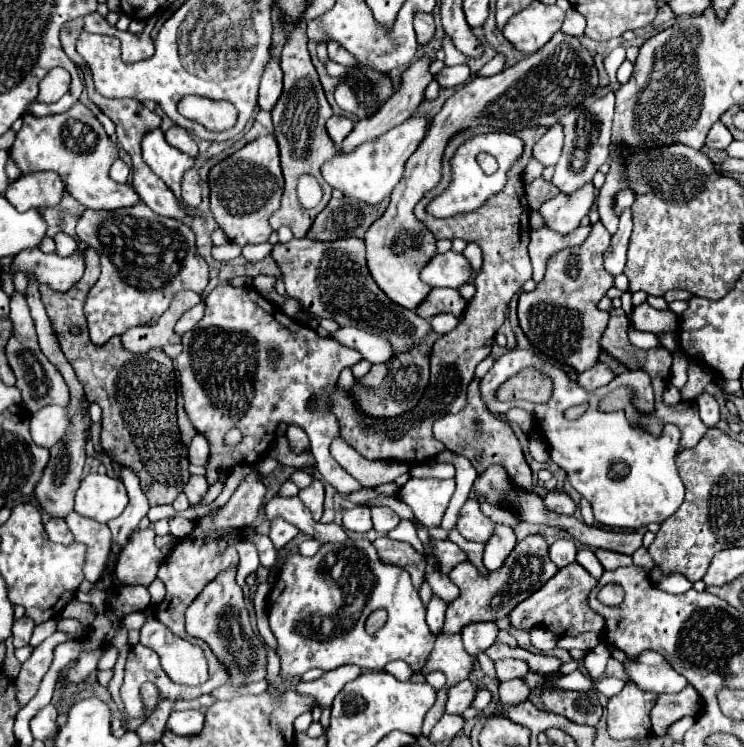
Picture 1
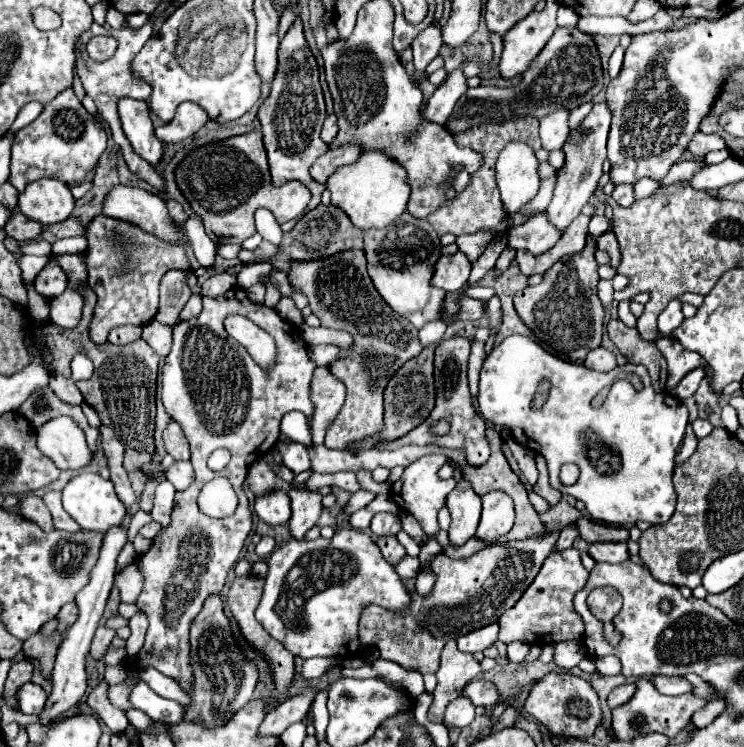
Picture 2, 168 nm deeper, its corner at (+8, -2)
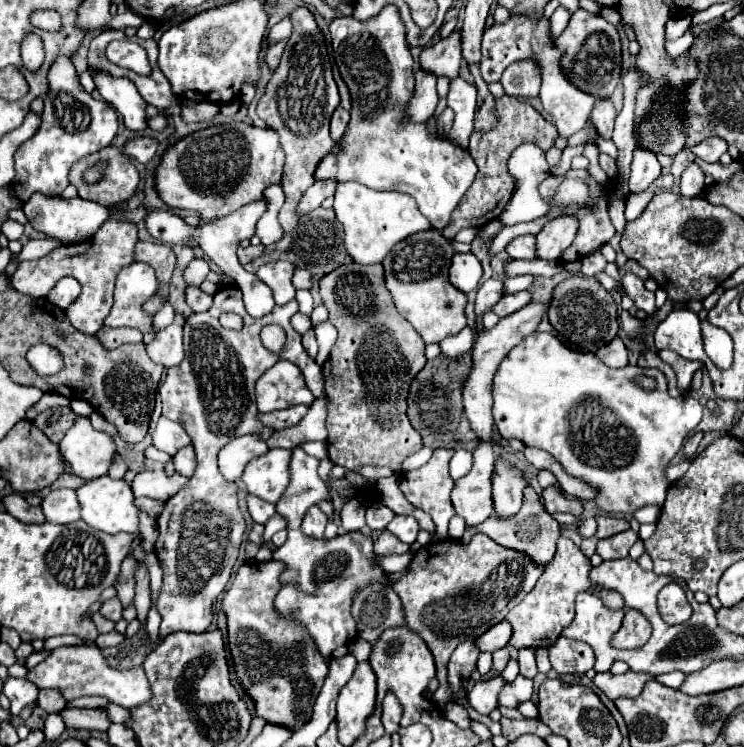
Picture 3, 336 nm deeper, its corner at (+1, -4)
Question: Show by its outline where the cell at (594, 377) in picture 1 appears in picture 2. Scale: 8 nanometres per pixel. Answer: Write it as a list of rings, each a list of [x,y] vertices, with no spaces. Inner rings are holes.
[[[602,346],[590,350],[588,356],[586,356],[586,360],[584,360],[584,364],[586,364],[586,368],[598,370],[598,372],[610,372],[612,368],[618,366],[616,356],[614,356],[610,350],[602,348]]]

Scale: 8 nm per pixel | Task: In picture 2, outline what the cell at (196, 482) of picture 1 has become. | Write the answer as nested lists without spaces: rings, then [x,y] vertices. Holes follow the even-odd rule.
[[[176,460],[170,468],[166,468],[164,476],[166,476],[166,480],[170,480],[174,484],[176,490],[180,490],[180,488],[188,488],[192,484],[194,470],[192,470],[190,460]]]

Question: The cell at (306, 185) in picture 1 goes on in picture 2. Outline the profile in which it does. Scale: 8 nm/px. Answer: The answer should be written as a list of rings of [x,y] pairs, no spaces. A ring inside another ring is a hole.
[[[252,130],[248,134],[224,138],[210,142],[206,146],[198,146],[186,154],[186,158],[174,170],[176,186],[186,196],[194,214],[206,222],[206,232],[216,240],[242,244],[246,238],[254,234],[254,212],[264,206],[272,210],[280,224],[300,216],[306,210],[310,199],[310,191],[298,181],[291,181],[284,186],[274,186],[270,180],[268,158],[262,144],[262,132]]]

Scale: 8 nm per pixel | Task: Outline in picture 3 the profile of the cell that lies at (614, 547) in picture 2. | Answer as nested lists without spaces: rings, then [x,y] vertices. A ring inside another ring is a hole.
[[[627,530],[623,534],[615,534],[607,540],[599,540],[597,544],[597,554],[603,560],[617,560],[617,558],[627,558],[629,548],[637,542],[637,534],[633,530]]]

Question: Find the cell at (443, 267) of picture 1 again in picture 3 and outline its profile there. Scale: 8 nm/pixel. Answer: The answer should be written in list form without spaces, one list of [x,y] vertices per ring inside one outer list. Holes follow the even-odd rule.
[[[467,252],[467,254],[455,254],[451,260],[451,268],[449,268],[449,280],[451,284],[461,290],[461,292],[471,292],[477,288],[479,278],[481,278],[483,270],[479,260]]]

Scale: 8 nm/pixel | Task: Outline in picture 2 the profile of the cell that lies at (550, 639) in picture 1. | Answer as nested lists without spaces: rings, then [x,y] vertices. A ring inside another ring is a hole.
[[[512,642],[512,644],[508,644],[508,660],[510,662],[522,662],[524,660],[524,656],[528,654],[528,644],[524,644],[524,642]]]

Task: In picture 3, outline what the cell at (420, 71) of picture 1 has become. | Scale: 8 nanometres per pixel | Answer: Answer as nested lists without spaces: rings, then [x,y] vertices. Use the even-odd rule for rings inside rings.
[[[317,180],[307,192],[305,196],[301,198],[297,210],[299,212],[309,212],[309,210],[315,210],[317,206],[321,206],[321,202],[327,198],[327,196],[333,196],[335,194],[335,186],[337,182],[331,182],[331,180]]]

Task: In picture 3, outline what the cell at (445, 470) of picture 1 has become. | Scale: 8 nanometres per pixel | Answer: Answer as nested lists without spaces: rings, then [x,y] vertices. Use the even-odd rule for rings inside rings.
[[[459,448],[455,450],[455,456],[451,458],[451,464],[449,464],[449,474],[453,480],[459,480],[463,478],[465,474],[469,474],[471,470],[471,452]]]

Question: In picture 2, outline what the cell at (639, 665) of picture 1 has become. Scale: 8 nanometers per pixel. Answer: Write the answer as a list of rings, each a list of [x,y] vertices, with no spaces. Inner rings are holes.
[[[654,676],[652,682],[656,682],[656,688],[666,696],[680,696],[686,692],[692,692],[692,684],[686,678],[670,678],[670,676]]]

